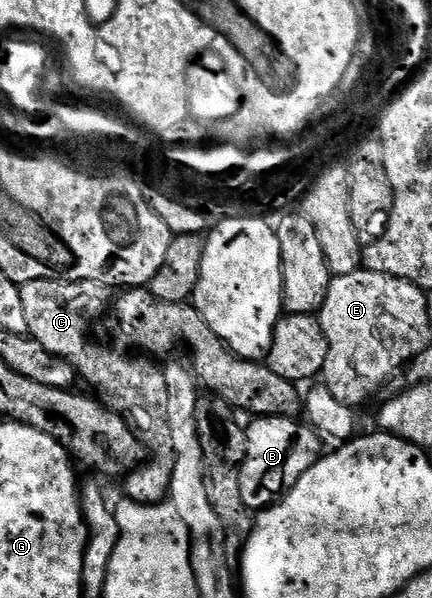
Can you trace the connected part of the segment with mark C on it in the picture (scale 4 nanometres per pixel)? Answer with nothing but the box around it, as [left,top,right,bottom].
[19,278,168,437]

